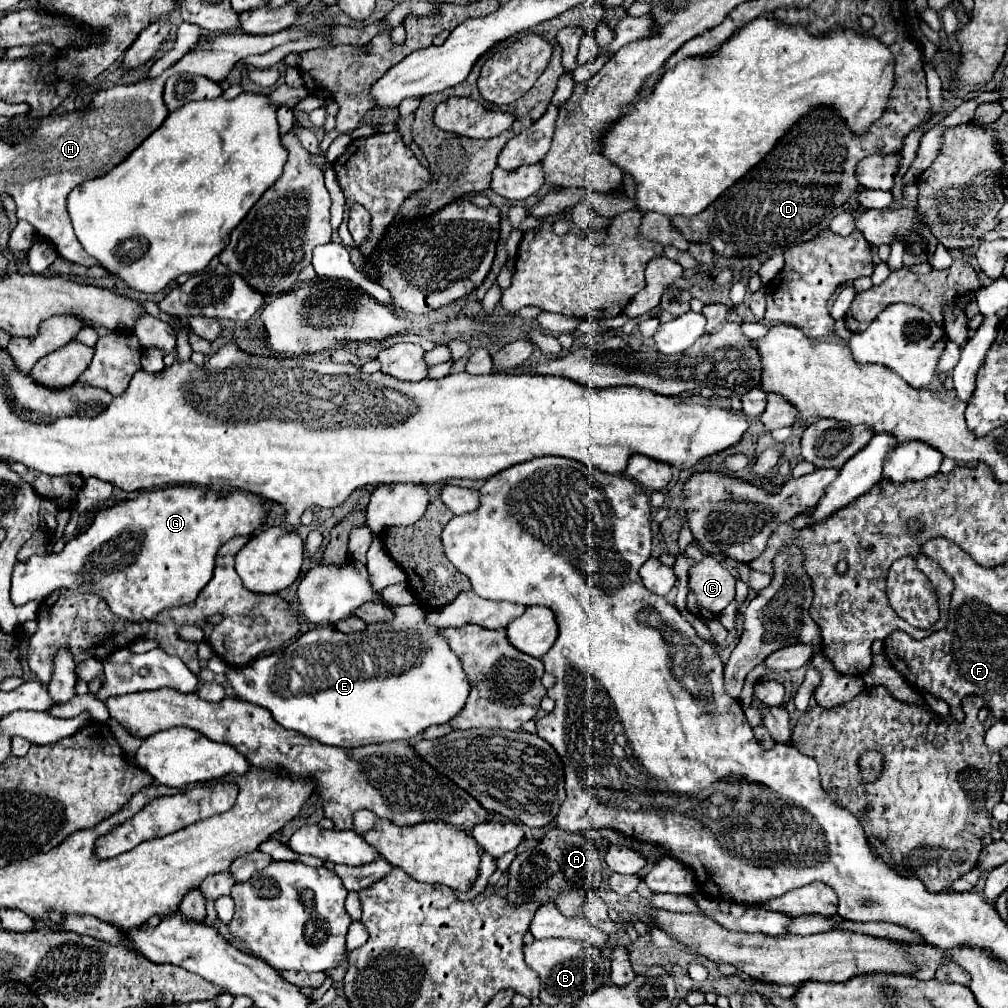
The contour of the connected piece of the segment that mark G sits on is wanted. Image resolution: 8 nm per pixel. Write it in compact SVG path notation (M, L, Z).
M166 486L148 492L140 492L138 498L114 504L96 514L92 526L68 540L60 554L32 556L26 562L18 562L12 572L12 602L22 606L26 602L40 602L54 590L70 588L78 594L92 592L106 600L108 608L124 620L144 622L154 620L160 612L172 610L196 600L198 592L212 578L218 550L236 536L250 536L266 522L266 510L260 498L254 494L226 494L220 496L200 486Z

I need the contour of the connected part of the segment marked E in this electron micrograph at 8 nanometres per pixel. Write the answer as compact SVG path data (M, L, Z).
M406 606L406 608L392 608L392 610L396 614L394 622L368 624L368 628L364 632L356 632L356 634L342 634L336 628L314 628L314 630L302 634L296 642L292 642L282 652L262 656L262 658L258 658L252 664L242 666L242 668L228 666L226 668L226 680L232 686L236 698L258 704L258 706L270 710L274 720L280 726L284 726L286 730L296 730L296 732L300 732L300 734L304 734L312 740L318 740L322 744L334 744L334 746L342 746L342 748L358 748L358 746L366 746L366 744L412 740L414 736L418 736L428 726L446 724L450 718L454 718L462 710L462 704L466 702L466 696L470 692L470 684L468 684L466 676L462 676L462 666L458 664L458 658L454 656L454 652L450 652L450 646L446 644L446 640L442 640L442 636L438 636L438 630L424 624L424 610L422 608Z

